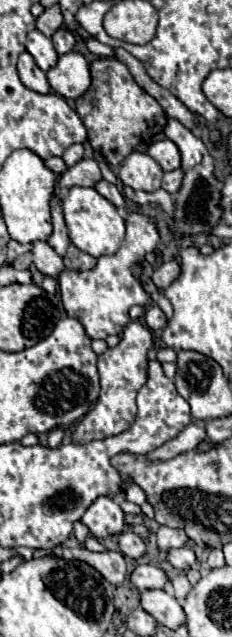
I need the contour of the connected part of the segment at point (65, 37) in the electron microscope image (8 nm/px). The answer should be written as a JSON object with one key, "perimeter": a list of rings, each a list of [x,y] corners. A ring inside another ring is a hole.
{"perimeter":[[[58,28],[54,32],[54,36],[52,36],[52,42],[54,42],[56,52],[62,56],[66,52],[72,52],[72,48],[74,48],[74,34],[68,32],[66,28]]]}

